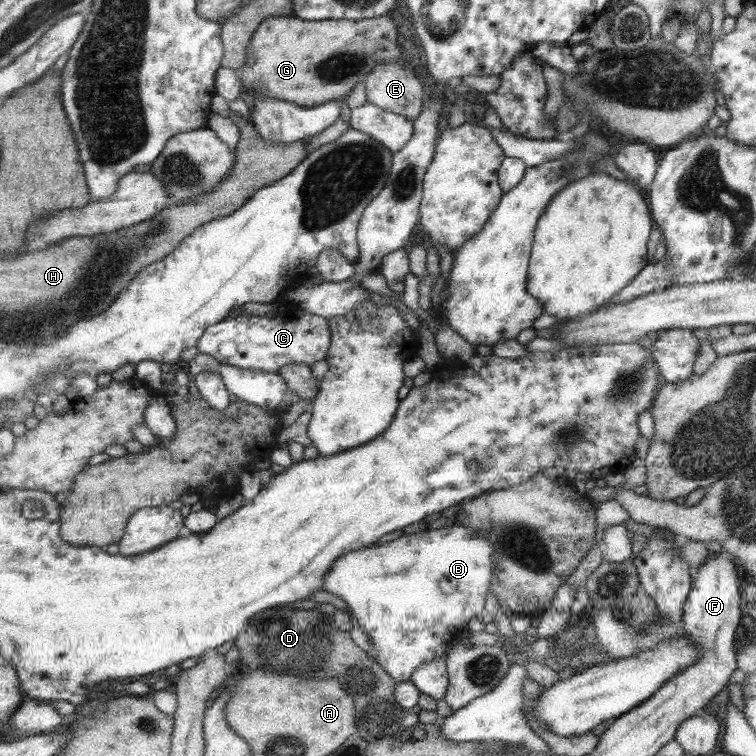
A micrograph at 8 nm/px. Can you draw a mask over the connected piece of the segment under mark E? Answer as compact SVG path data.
M385 63L373 67L365 76L366 100L389 112L415 120L421 112L420 80L406 64Z

